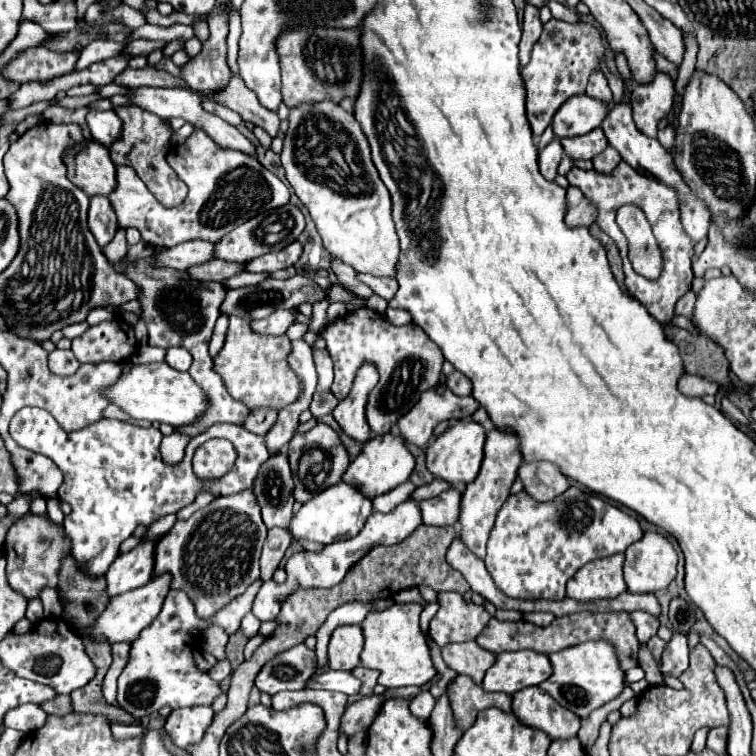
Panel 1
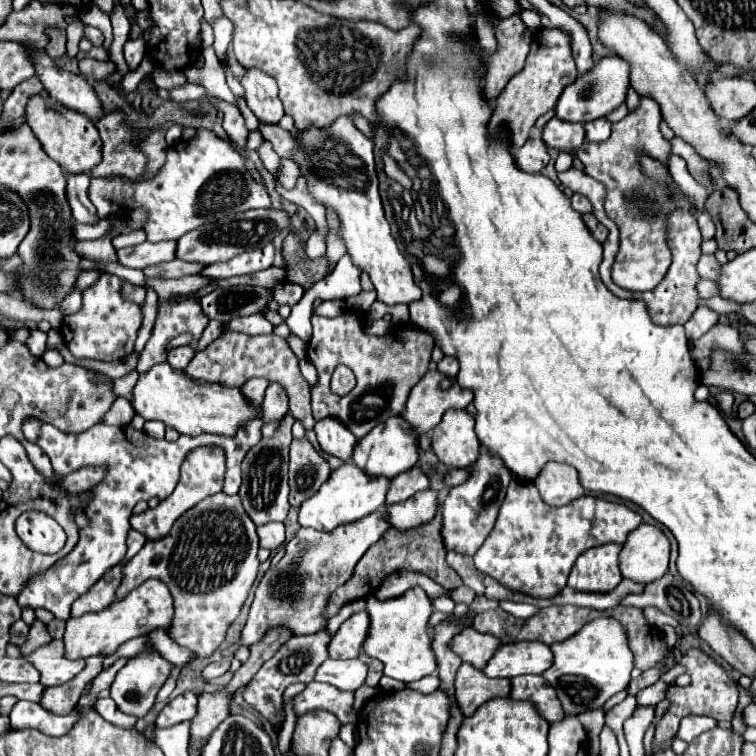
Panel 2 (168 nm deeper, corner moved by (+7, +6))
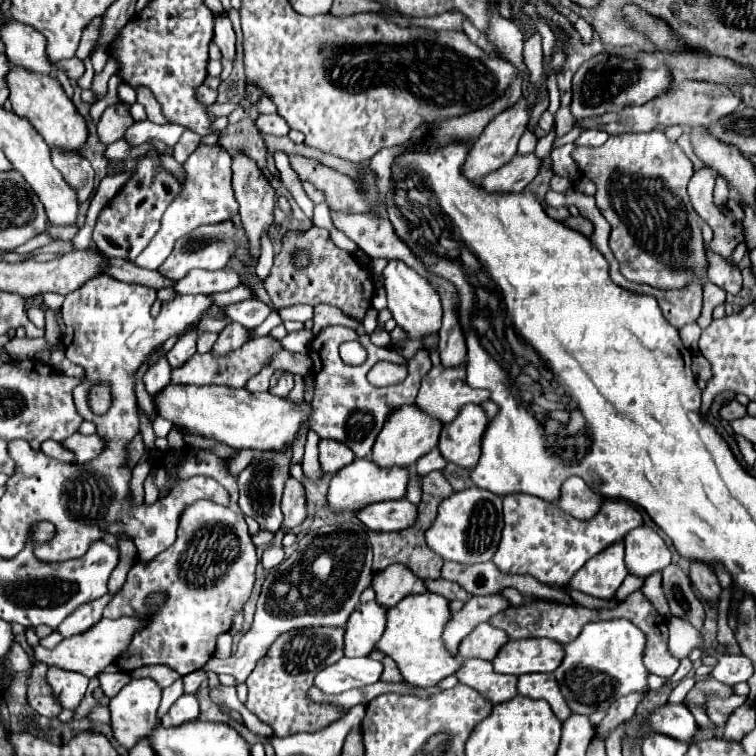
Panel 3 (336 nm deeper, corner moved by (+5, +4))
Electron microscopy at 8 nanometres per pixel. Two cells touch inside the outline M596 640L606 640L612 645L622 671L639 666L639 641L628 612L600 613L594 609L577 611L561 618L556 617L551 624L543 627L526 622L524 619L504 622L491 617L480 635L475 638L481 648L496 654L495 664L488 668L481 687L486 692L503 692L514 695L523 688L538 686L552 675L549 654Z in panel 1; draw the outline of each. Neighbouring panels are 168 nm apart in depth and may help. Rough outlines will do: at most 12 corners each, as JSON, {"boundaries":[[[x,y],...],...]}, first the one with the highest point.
{"boundaries":[[[577,611],[543,627],[491,617],[475,638],[496,655],[549,655],[606,640],[622,671],[639,666],[629,613]],[[502,652],[481,682],[514,695],[552,675],[547,654]]]}

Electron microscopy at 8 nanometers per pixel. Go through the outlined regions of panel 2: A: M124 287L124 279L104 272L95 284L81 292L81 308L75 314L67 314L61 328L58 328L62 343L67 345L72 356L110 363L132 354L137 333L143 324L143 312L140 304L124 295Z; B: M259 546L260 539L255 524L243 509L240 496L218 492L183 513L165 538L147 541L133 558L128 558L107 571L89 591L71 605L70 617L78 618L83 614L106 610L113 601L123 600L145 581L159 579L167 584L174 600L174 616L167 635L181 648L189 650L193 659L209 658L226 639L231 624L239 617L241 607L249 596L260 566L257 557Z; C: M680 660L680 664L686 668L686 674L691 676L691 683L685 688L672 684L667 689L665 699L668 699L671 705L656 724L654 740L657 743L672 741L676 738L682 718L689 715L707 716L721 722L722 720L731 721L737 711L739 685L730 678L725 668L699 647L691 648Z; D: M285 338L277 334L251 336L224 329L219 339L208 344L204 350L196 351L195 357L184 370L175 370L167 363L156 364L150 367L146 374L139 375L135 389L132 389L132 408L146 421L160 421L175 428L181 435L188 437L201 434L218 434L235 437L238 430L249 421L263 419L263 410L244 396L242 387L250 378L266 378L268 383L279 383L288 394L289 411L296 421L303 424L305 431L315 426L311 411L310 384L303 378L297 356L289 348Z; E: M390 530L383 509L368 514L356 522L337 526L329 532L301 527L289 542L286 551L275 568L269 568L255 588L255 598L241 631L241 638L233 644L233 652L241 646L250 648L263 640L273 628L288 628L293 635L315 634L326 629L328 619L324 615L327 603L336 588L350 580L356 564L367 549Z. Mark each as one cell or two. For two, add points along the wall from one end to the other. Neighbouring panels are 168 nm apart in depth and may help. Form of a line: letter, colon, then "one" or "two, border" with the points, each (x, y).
A: one
B: two, border (122, 564), (121, 580), (114, 593), (115, 600)
C: one
D: two, border (185, 370), (194, 379), (202, 378), (206, 381), (214, 381), (219, 384), (241, 388)
E: one

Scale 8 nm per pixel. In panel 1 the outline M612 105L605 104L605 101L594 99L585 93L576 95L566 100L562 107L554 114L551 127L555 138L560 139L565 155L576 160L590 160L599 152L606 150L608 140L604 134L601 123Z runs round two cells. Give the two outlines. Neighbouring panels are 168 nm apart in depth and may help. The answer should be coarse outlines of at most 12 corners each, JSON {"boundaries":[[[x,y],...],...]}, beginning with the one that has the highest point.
{"boundaries":[[[585,93],[554,114],[555,138],[583,136],[601,127],[611,106]],[[602,127],[560,139],[565,155],[590,160],[609,146]]]}

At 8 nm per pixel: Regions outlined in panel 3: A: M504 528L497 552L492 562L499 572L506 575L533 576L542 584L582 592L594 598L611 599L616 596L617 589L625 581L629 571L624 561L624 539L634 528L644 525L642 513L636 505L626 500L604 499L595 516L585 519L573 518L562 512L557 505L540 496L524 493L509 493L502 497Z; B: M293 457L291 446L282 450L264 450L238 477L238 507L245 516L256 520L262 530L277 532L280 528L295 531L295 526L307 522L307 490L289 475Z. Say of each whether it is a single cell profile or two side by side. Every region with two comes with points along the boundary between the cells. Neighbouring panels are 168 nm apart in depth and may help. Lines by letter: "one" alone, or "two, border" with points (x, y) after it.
A: two, border (623, 541), (611, 543), (602, 551), (593, 555), (572, 576), (567, 585)
B: two, border (290, 476), (284, 482), (280, 501), (280, 509), (283, 516), (281, 520), (282, 527)

